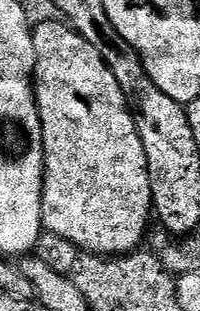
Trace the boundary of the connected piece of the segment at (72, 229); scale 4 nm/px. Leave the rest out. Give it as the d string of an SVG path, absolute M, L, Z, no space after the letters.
M51 19L37 23L32 36L36 46L34 86L44 146L43 230L66 237L66 241L95 255L131 255L143 244L144 234L145 239L149 234L148 222L153 222L154 212L146 149L142 149L129 101L98 49L67 22Z

